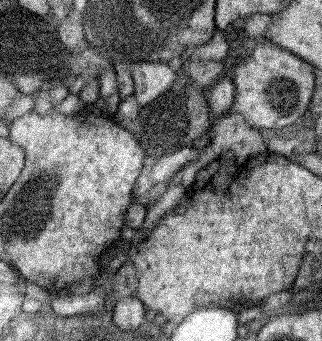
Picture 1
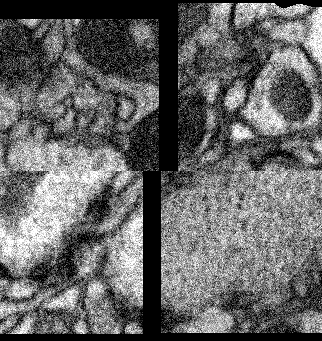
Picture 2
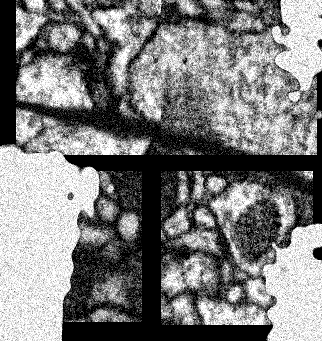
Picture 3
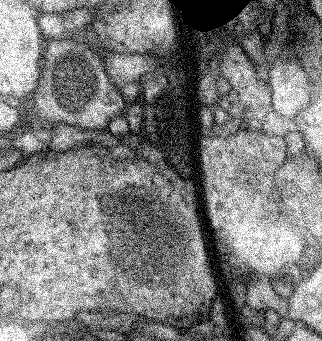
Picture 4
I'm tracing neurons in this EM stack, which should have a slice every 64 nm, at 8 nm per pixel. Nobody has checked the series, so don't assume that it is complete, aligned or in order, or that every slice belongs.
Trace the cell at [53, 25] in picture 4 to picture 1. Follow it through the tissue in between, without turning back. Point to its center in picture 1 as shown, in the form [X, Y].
[256, 25]

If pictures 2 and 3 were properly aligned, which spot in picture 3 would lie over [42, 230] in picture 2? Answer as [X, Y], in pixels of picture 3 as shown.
[76, 98]

